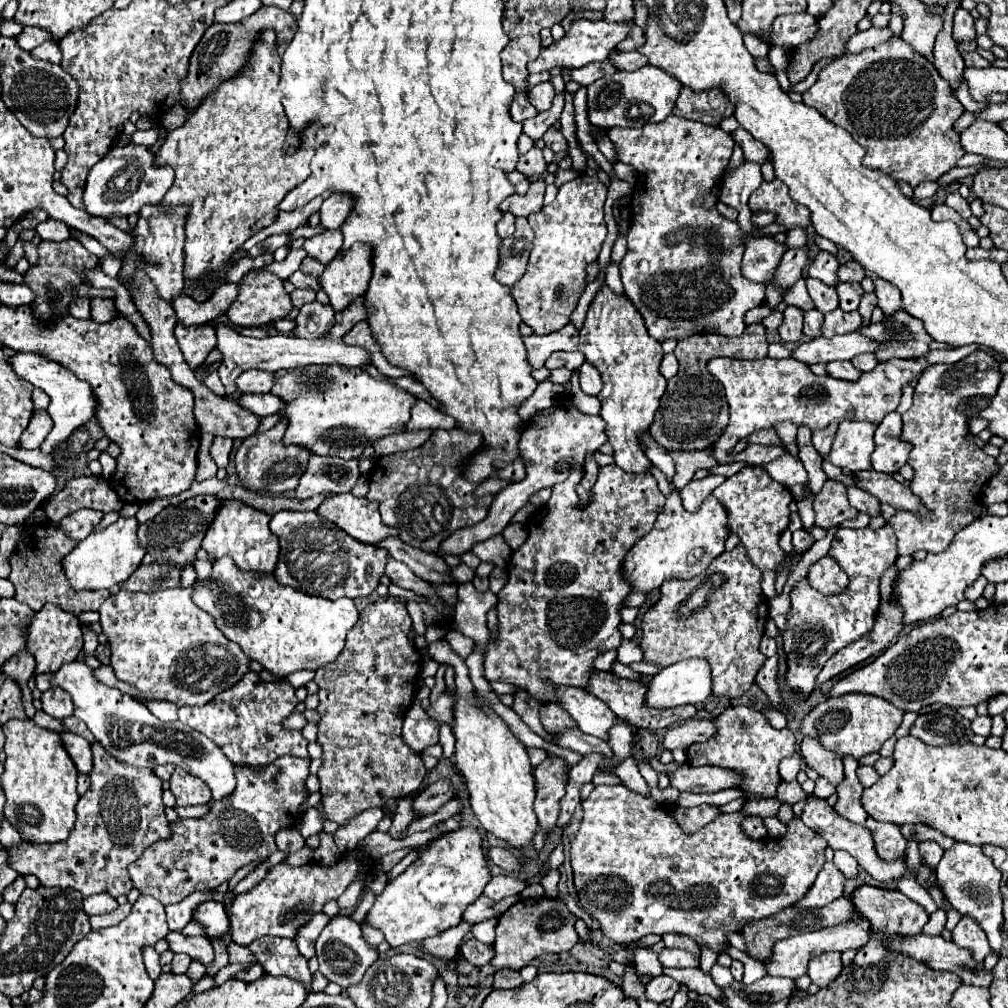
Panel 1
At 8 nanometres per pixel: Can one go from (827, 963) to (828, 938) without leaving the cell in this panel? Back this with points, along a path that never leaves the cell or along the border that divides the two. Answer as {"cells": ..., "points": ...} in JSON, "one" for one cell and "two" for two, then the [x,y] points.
{"cells":"two","points":[[807,975],[807,969],[810,960],[813,960],[814,958],[817,958],[818,956],[821,956],[822,954],[828,952],[841,953]]}

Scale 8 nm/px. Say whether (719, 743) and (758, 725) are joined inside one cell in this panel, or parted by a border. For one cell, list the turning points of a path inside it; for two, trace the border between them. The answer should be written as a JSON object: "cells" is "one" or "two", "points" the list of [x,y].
{"cells":"one","points":[[737,730]]}

